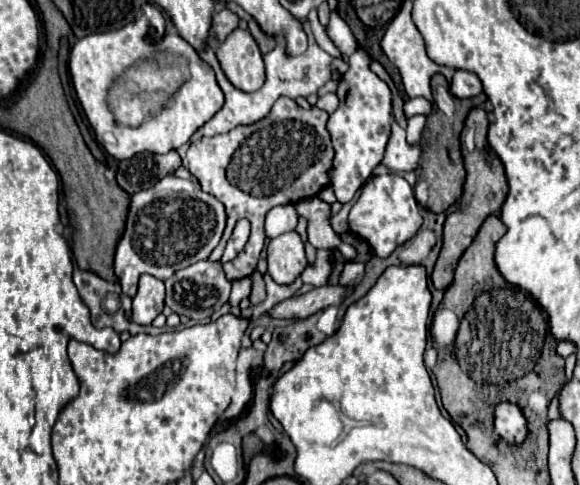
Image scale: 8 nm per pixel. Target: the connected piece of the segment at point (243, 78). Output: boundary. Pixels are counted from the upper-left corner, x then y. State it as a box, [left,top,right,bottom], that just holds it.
[216,29,264,93]

